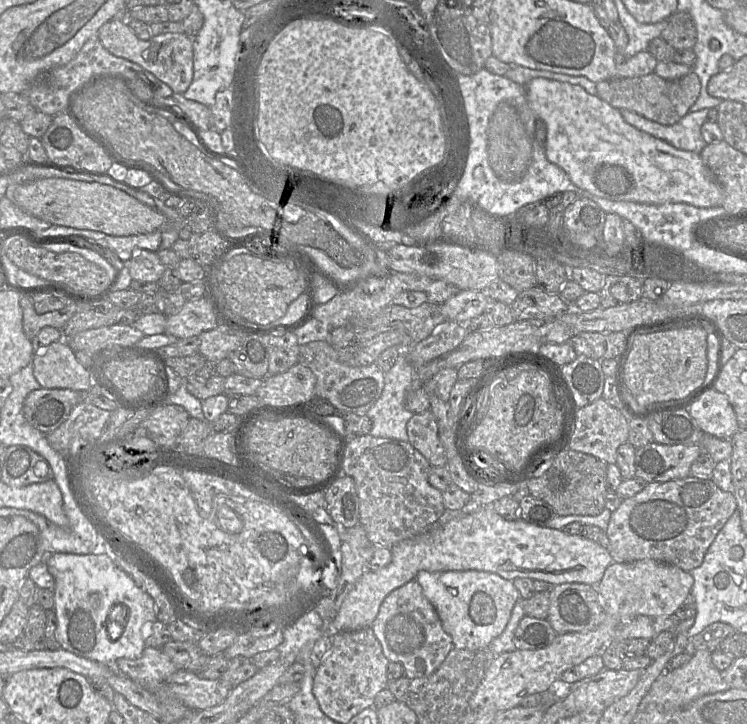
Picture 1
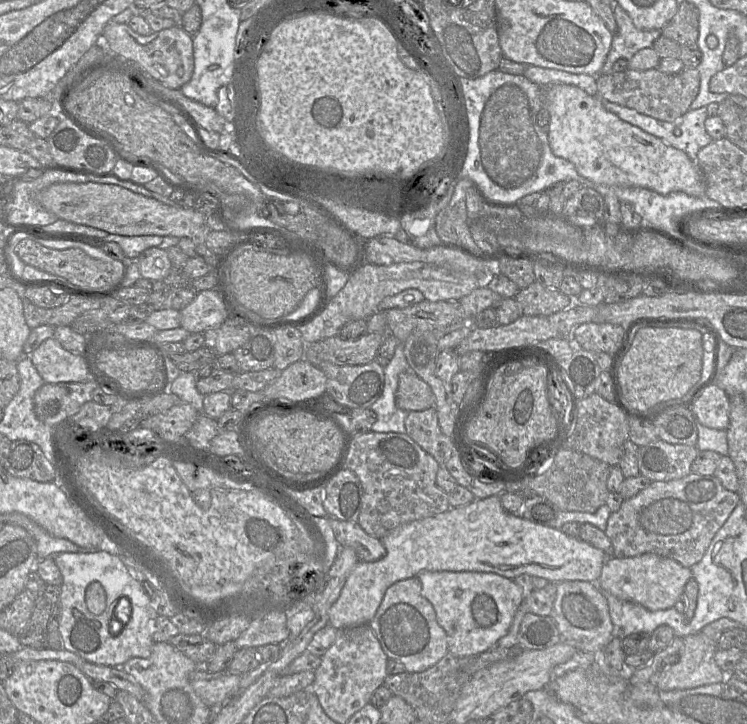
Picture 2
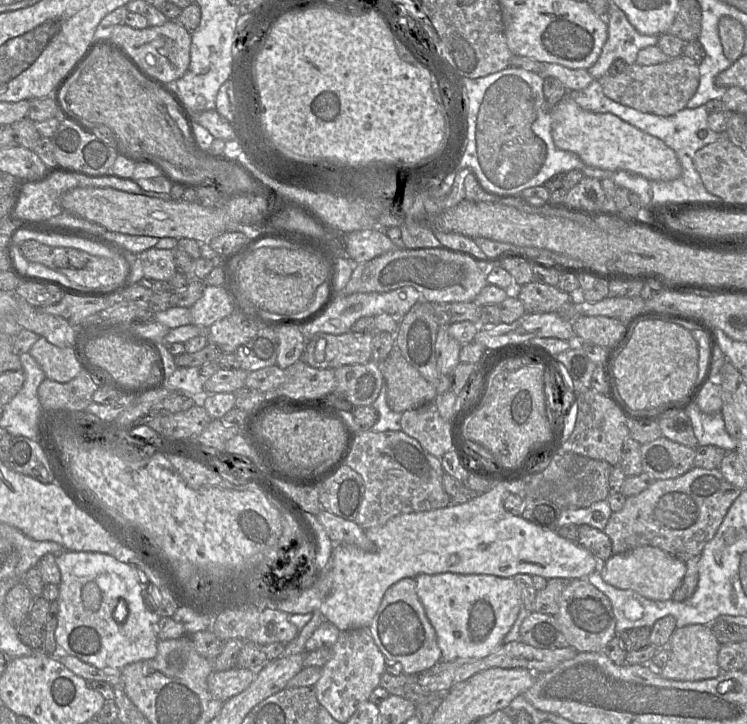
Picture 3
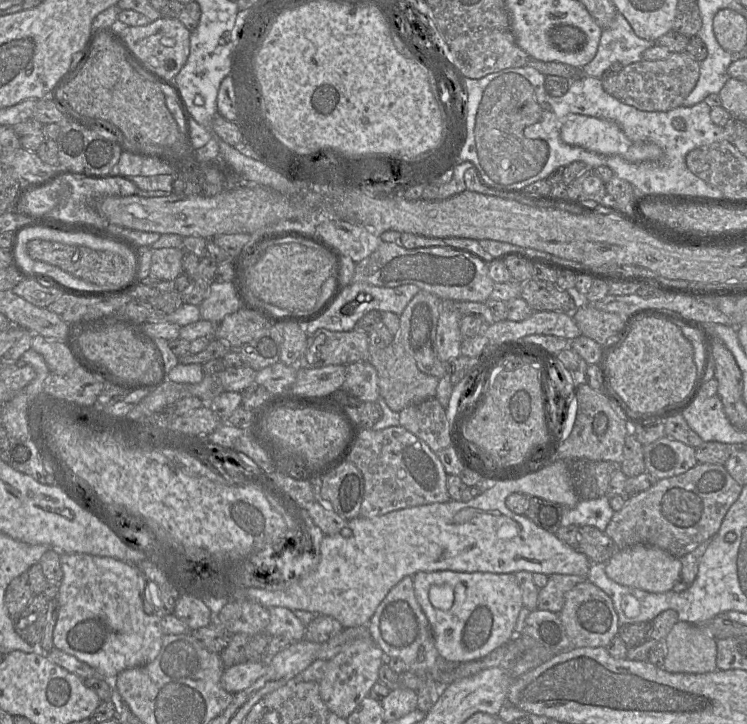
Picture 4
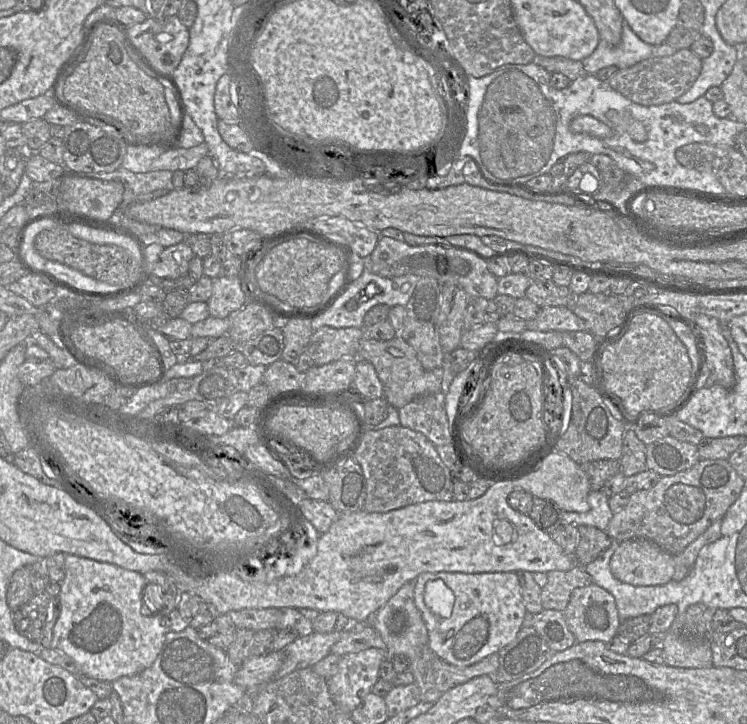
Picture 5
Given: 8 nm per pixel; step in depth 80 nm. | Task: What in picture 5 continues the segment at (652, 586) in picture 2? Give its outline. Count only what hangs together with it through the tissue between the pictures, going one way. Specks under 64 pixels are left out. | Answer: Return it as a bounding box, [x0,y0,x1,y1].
[609,538,675,586]

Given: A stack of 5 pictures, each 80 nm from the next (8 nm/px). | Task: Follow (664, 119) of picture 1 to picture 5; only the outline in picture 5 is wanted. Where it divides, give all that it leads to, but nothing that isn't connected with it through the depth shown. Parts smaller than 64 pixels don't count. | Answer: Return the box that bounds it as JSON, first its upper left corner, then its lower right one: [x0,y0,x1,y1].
[607,48,702,106]

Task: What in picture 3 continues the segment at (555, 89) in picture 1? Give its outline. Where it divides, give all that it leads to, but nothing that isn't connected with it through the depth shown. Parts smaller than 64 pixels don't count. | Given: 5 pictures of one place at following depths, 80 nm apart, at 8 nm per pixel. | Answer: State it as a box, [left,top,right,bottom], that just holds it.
[552,92,682,180]

